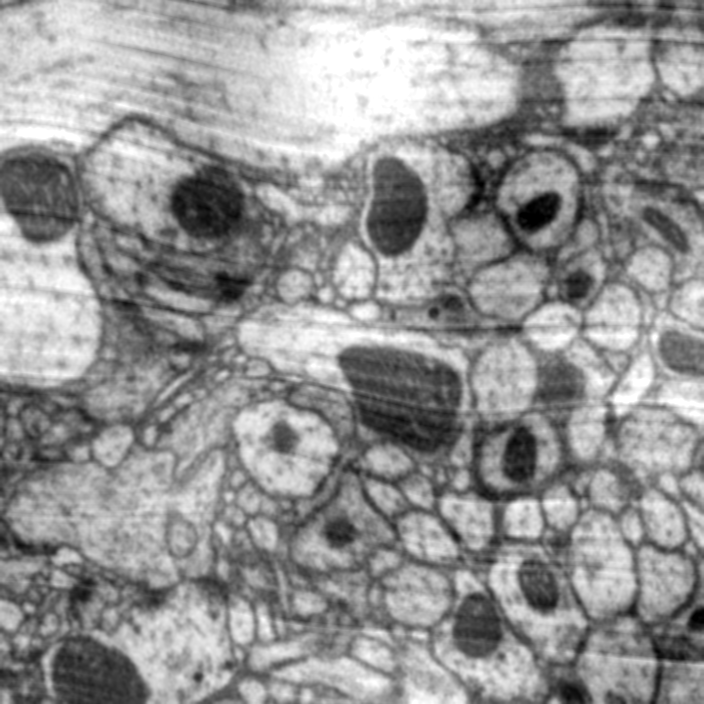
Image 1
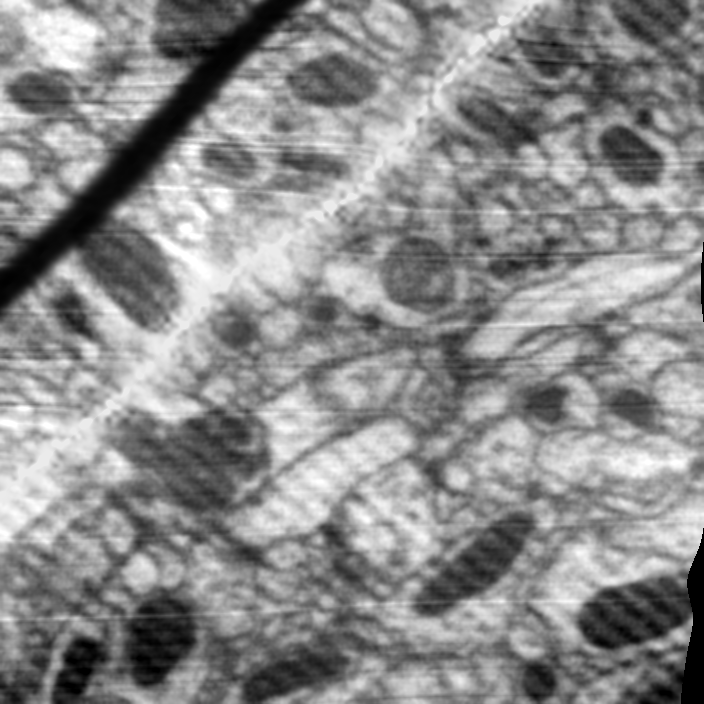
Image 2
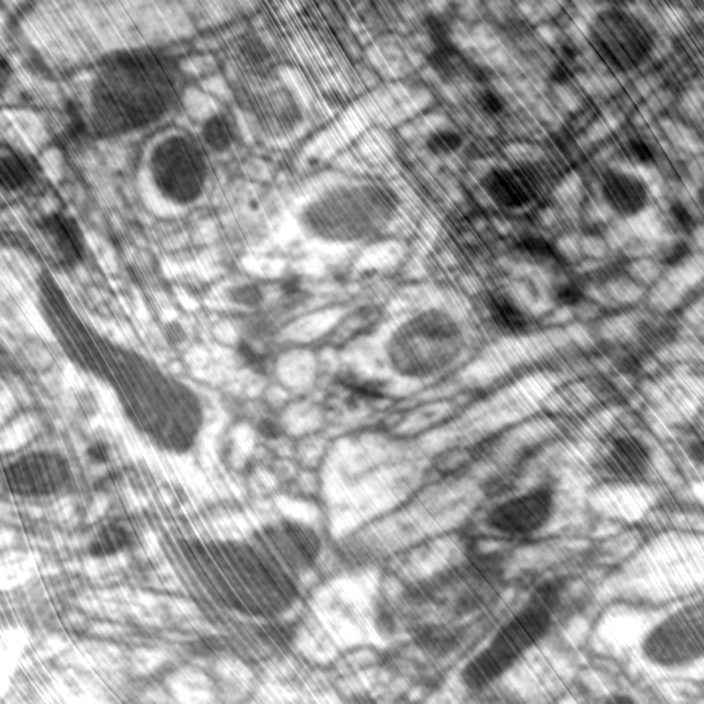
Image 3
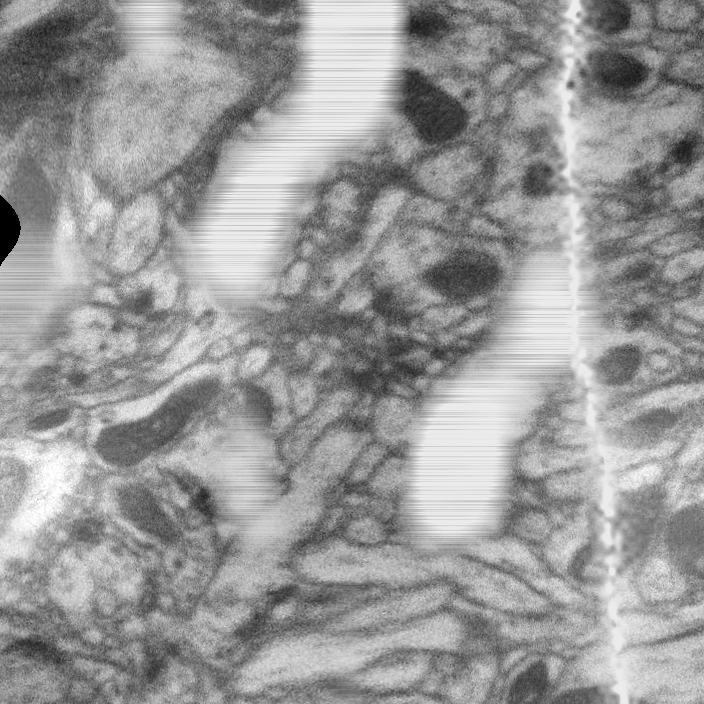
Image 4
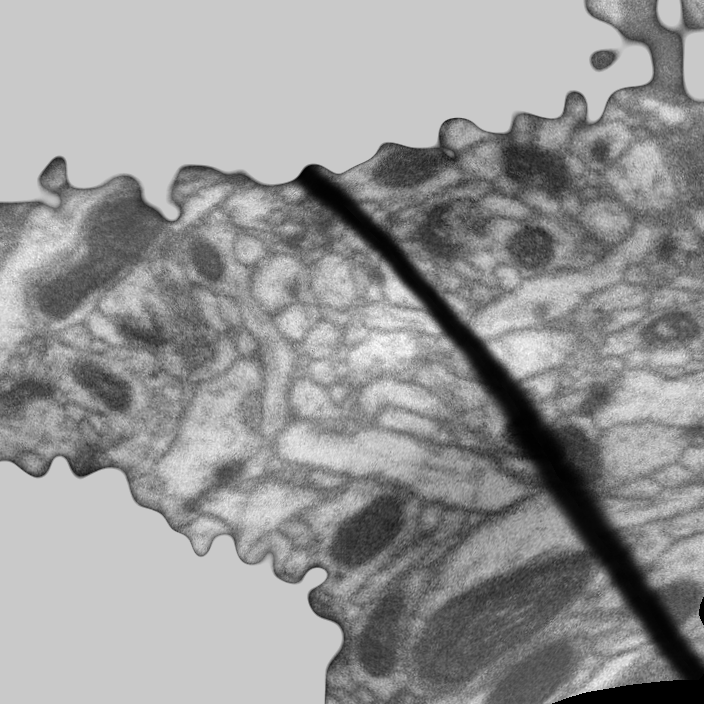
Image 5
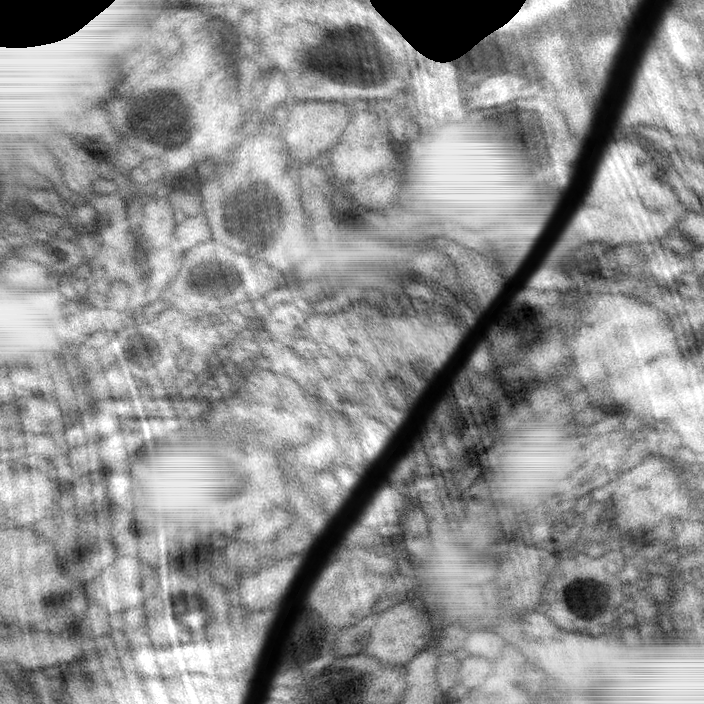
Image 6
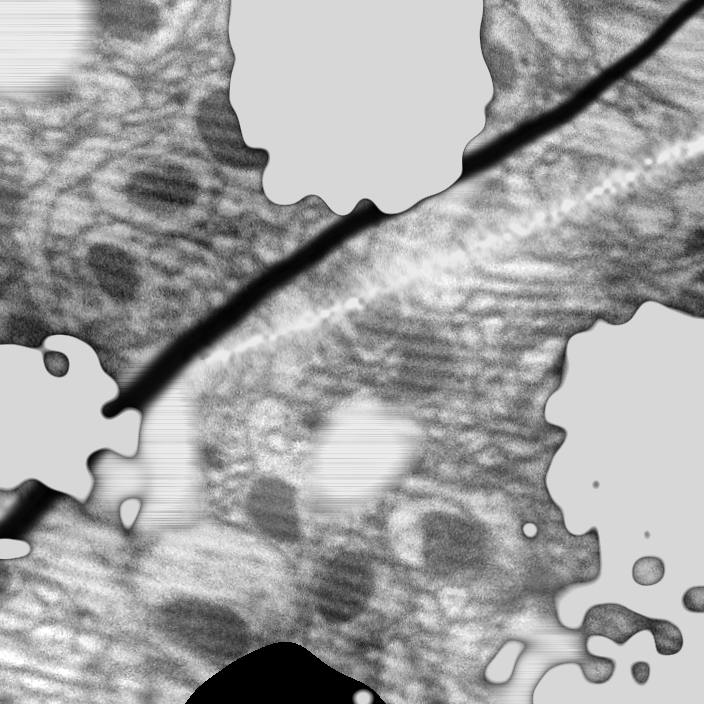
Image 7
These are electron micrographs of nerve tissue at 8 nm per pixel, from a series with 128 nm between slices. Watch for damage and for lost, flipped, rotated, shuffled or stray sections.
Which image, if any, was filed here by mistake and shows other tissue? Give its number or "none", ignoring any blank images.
1

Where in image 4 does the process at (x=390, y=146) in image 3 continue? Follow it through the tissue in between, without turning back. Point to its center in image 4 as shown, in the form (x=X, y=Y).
(x=449, y=172)

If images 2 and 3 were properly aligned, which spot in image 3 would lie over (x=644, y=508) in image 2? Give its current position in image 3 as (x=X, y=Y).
(x=703, y=535)

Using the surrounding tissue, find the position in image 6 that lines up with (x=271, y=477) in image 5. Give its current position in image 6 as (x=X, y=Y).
(x=410, y=563)

